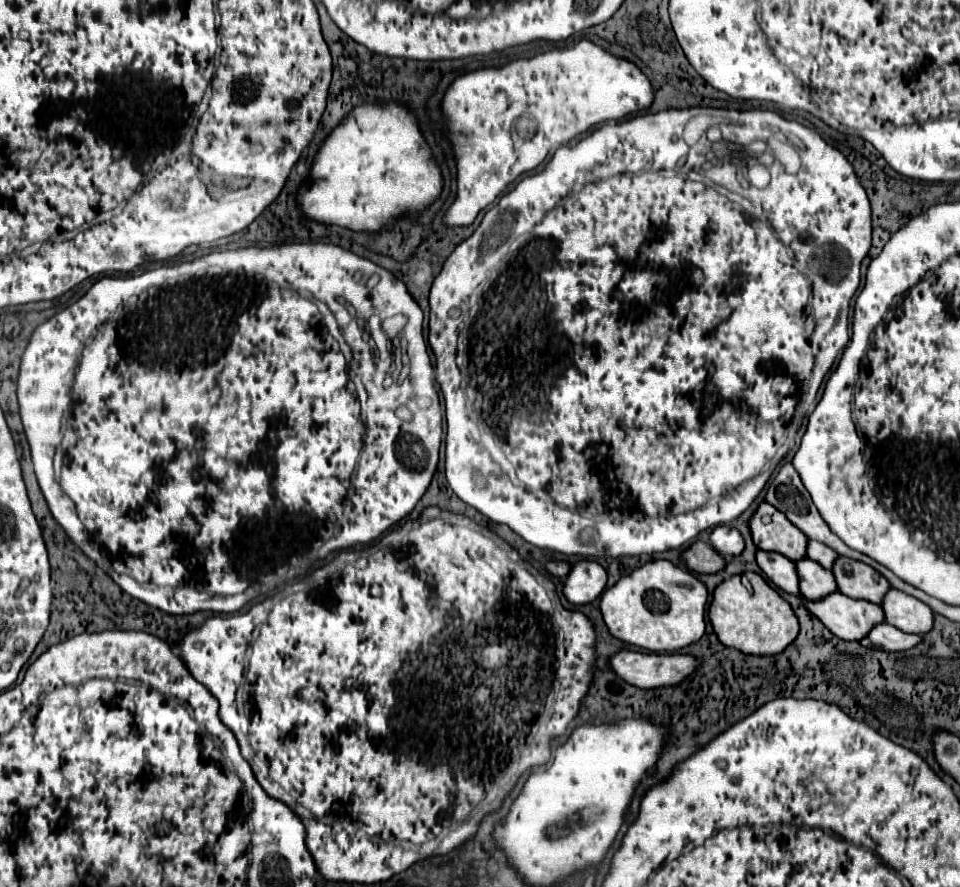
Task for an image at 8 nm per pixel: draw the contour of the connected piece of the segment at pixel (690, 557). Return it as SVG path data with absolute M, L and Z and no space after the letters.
M694 542L684 552L684 562L690 570L704 572L704 574L720 572L726 566L724 556L720 552L716 552L708 542Z

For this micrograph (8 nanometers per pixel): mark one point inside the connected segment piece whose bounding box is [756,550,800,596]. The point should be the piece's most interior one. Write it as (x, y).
(782, 572)

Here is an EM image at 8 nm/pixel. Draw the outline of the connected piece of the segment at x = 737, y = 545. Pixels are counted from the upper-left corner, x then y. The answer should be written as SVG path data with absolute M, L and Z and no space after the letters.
M718 526L710 534L710 544L714 544L724 556L738 556L744 550L744 538L734 526Z

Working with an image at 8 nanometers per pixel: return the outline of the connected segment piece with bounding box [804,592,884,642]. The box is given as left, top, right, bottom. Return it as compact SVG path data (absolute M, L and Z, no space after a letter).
M834 592L818 602L804 600L804 604L834 636L848 642L860 642L876 624L884 622L884 610L878 604L854 600L840 592Z

